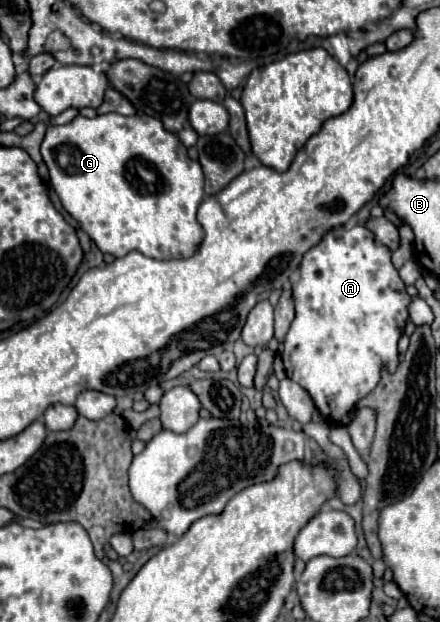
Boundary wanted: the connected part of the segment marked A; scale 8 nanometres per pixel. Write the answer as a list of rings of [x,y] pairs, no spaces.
[[[356,225],[350,231],[334,229],[324,235],[320,245],[312,247],[300,265],[300,279],[292,283],[296,317],[282,343],[282,361],[288,379],[296,381],[308,391],[316,409],[330,425],[346,427],[356,411],[360,399],[374,391],[380,383],[382,363],[388,365],[388,371],[394,373],[398,367],[398,339],[408,321],[408,303],[410,297],[404,291],[404,283],[398,277],[398,271],[392,267],[390,251],[384,245],[378,245],[372,233]]]

